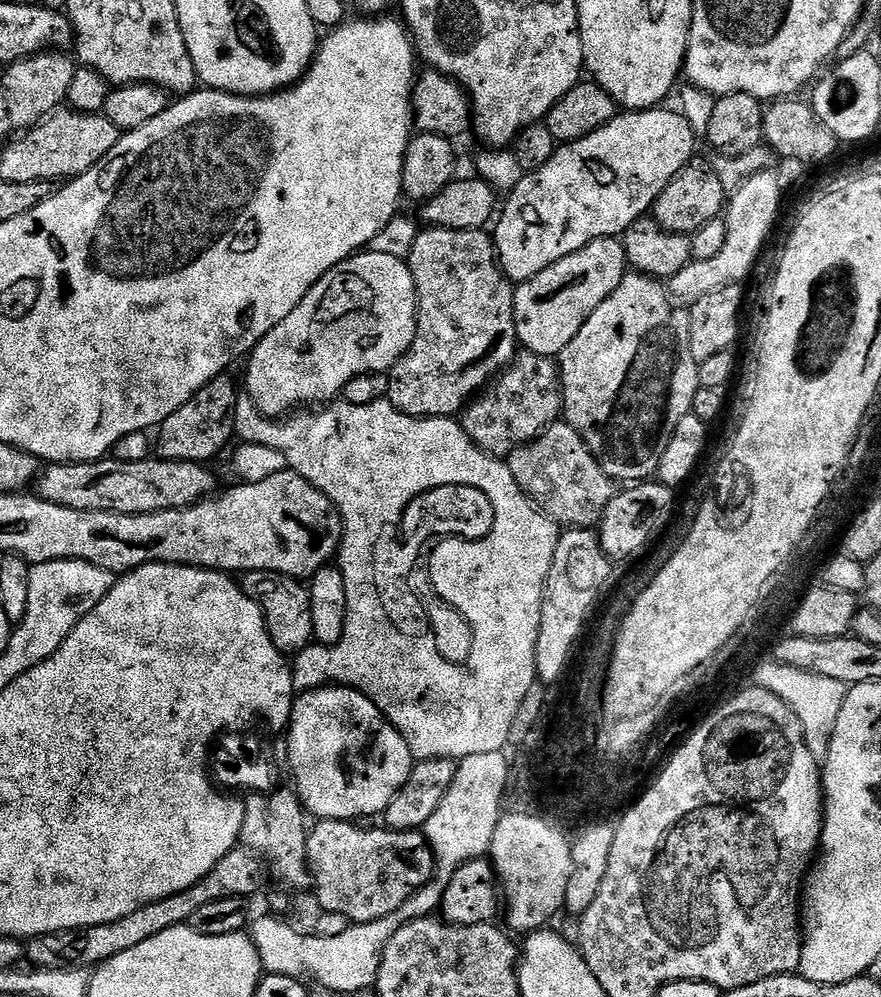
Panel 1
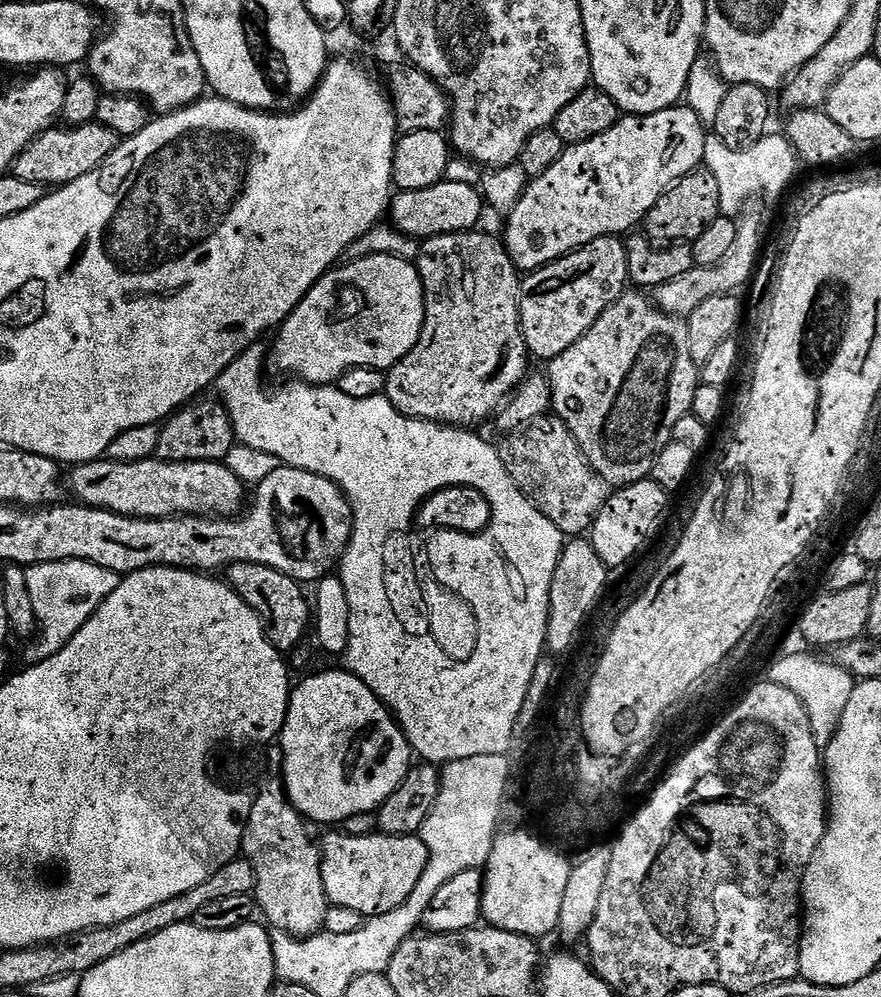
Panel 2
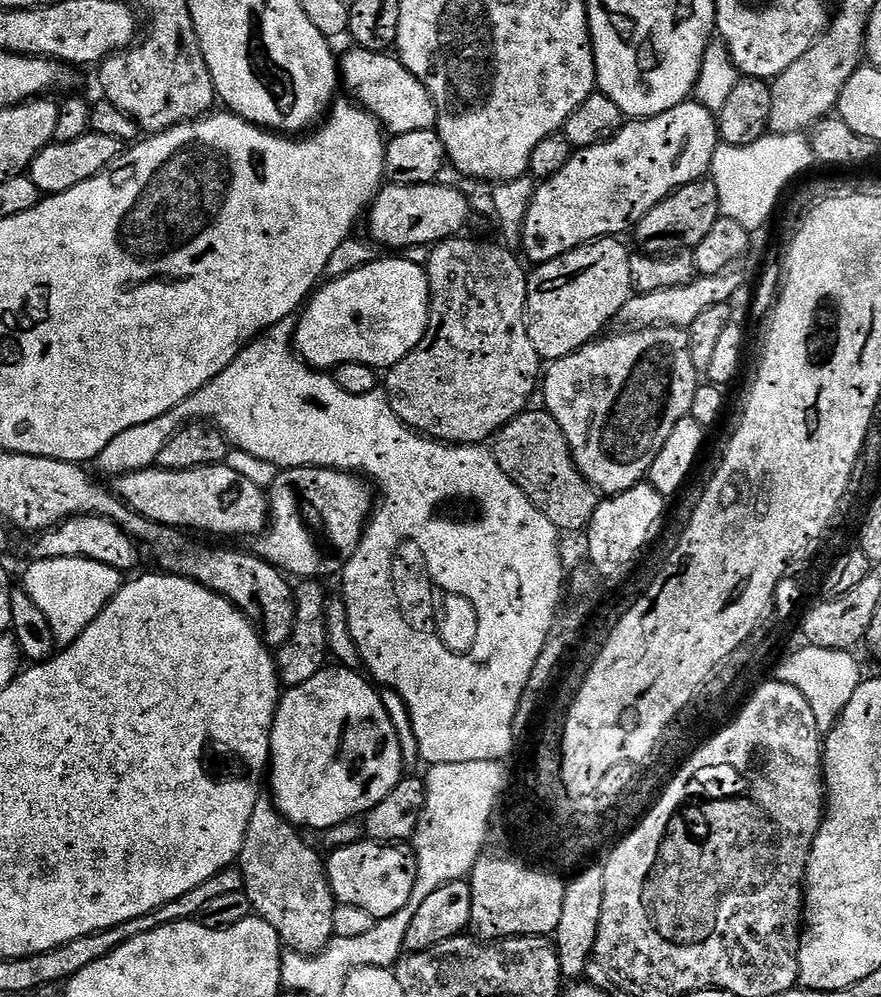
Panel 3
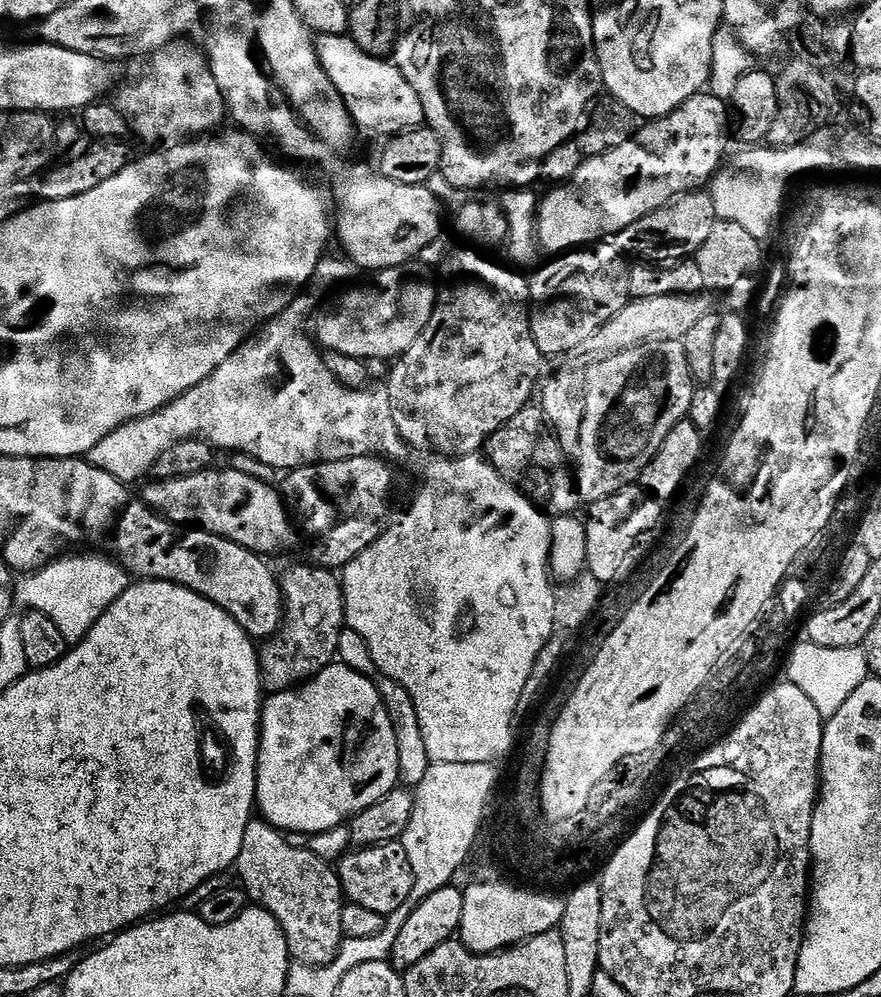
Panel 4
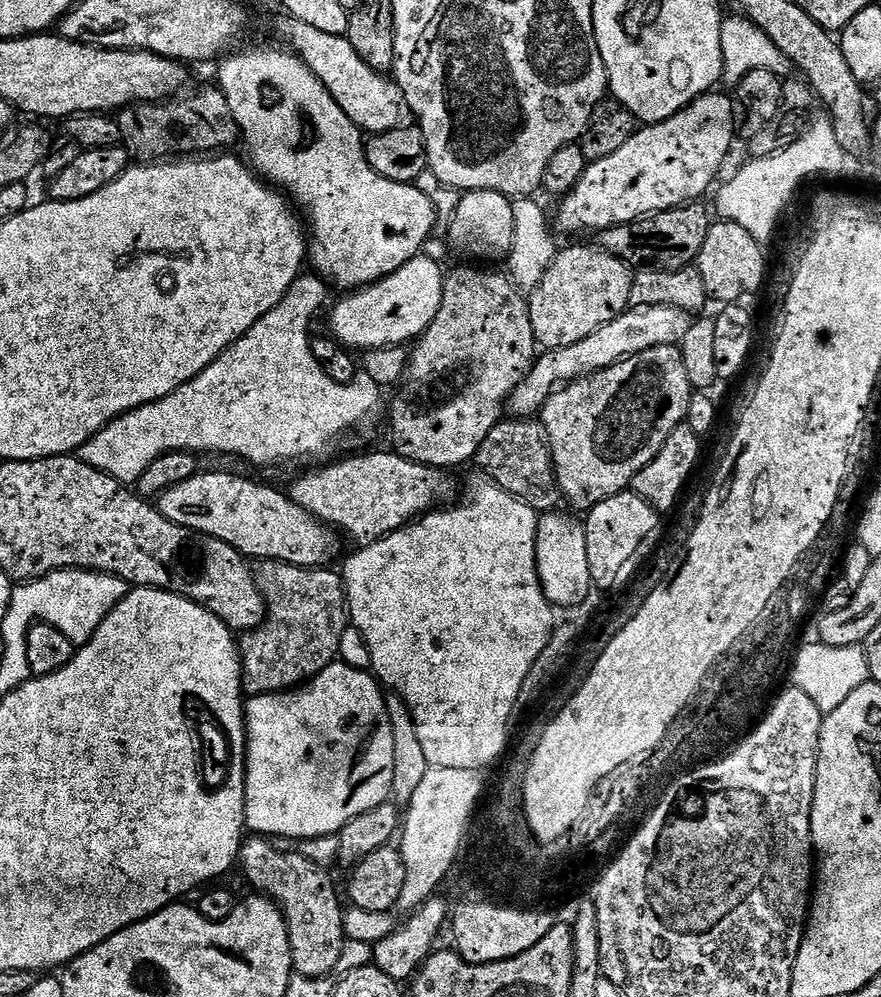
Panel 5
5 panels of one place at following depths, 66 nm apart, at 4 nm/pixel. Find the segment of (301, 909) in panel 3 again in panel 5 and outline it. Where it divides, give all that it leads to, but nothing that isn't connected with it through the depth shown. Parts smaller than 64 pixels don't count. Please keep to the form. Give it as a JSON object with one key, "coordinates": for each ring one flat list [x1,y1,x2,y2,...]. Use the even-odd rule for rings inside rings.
{"coordinates":[[248,838,240,846,238,861,249,885,261,896,273,900,288,927,292,970,297,976,323,980,340,968,346,937,344,934,345,905,340,905,332,872,310,862,299,850,283,852,268,838]]}

